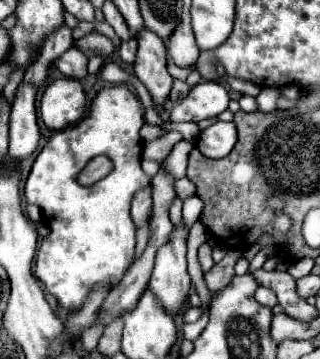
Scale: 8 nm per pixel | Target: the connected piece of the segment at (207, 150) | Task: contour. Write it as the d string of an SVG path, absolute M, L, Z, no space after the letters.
M217 120L213 126L209 126L201 132L195 146L207 158L223 158L233 150L235 142L237 142L235 124Z

